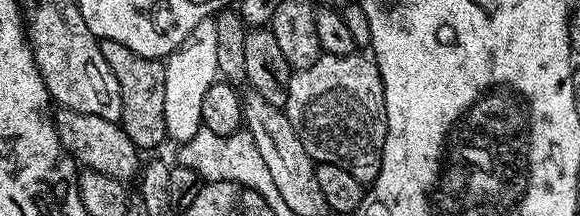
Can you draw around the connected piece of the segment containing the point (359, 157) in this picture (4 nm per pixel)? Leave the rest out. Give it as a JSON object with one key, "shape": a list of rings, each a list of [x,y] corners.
{"shape":[[[359,52],[350,55],[323,54],[310,67],[293,72],[288,84],[288,97],[284,100],[283,111],[290,119],[302,147],[317,163],[337,165],[361,183],[371,183],[380,174],[380,156],[388,134],[388,120],[384,106],[384,80],[371,56],[360,57]]]}

